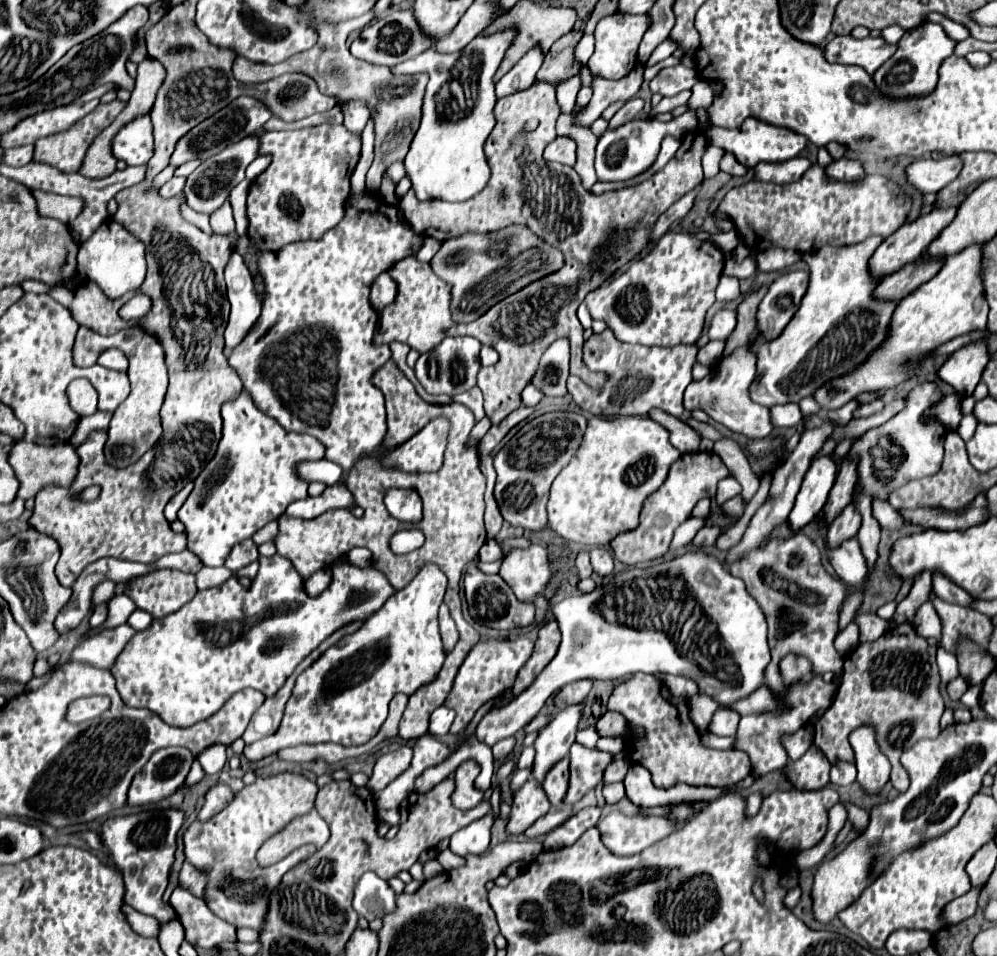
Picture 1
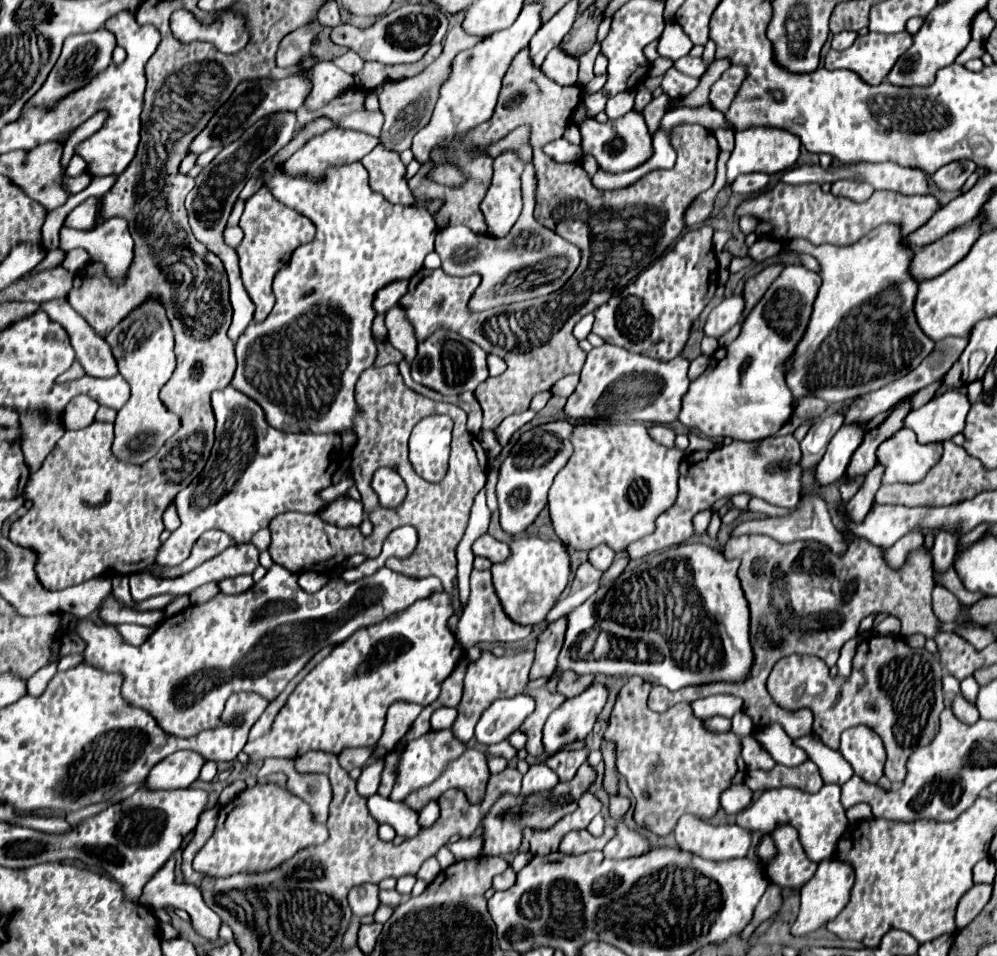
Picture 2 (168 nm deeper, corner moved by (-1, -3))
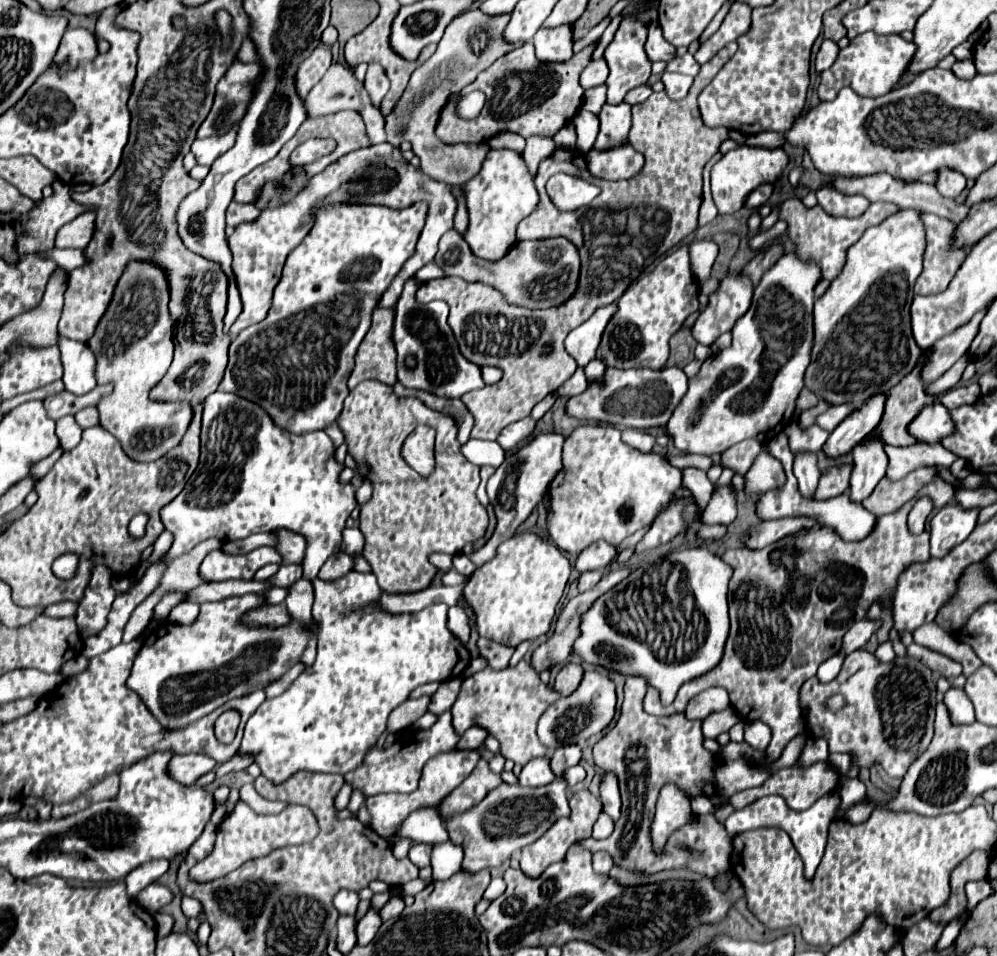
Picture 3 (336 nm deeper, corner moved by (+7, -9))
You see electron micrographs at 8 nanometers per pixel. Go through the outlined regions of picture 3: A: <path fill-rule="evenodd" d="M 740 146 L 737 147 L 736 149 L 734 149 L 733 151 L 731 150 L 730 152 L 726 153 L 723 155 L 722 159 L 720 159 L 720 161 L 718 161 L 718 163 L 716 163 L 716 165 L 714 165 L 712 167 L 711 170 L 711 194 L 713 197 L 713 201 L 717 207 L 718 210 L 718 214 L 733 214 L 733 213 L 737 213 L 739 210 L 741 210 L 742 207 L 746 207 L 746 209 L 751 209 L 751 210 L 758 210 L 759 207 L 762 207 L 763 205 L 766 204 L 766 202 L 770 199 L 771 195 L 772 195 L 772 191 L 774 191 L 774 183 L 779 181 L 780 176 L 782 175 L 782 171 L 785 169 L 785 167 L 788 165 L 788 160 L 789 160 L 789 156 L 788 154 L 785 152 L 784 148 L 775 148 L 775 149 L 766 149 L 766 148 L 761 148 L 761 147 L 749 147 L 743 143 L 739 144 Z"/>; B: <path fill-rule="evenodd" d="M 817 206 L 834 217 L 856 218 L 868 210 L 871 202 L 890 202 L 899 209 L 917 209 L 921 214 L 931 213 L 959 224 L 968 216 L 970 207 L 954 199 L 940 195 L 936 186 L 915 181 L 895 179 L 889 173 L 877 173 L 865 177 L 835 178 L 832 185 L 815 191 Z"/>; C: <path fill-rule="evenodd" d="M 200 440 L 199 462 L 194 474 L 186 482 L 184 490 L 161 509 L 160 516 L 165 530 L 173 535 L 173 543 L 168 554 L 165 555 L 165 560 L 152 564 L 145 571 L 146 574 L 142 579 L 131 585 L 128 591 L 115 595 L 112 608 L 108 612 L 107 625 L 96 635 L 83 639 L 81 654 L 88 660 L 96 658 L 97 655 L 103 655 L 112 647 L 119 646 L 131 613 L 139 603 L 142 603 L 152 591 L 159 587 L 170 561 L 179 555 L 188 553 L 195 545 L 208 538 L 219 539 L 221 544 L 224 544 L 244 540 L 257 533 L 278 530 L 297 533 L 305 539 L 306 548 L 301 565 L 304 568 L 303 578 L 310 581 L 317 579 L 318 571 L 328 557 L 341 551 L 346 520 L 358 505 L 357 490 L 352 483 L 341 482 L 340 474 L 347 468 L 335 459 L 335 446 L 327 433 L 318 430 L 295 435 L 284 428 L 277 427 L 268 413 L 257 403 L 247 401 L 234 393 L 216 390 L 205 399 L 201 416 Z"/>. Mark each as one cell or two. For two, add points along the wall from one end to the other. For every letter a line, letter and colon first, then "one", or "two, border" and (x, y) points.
A: two, border (772, 184), (764, 182), (759, 185), (744, 200), (745, 205)
B: two, border (832, 184), (841, 192), (862, 193), (871, 201)
C: one

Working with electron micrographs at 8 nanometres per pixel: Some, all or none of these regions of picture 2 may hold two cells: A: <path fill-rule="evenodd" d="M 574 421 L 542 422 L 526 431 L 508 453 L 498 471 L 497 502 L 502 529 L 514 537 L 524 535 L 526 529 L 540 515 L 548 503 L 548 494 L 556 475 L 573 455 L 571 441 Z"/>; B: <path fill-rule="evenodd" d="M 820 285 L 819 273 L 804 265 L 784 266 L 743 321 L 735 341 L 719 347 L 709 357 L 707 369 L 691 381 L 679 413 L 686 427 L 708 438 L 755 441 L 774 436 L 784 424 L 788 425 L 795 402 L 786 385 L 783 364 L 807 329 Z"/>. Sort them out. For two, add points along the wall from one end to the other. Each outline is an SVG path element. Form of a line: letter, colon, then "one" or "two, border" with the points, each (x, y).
A: one
B: one

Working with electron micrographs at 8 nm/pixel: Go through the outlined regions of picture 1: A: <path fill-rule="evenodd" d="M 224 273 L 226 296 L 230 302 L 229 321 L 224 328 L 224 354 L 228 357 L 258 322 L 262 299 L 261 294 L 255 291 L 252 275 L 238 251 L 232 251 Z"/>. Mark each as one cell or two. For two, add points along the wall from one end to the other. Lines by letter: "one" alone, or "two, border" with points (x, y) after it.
A: one

